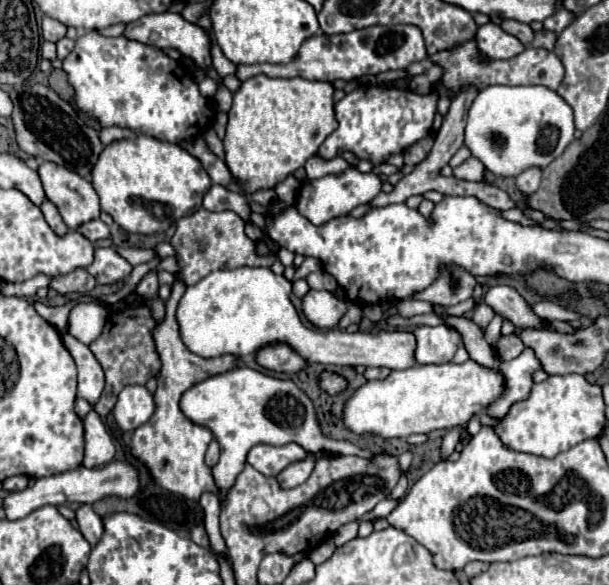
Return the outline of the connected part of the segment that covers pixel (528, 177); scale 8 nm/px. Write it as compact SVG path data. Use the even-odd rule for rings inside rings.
M537 167L529 169L529 171L523 171L517 179L515 179L515 185L517 189L523 193L523 195L531 195L539 189L539 183L541 183L541 171L537 171Z

